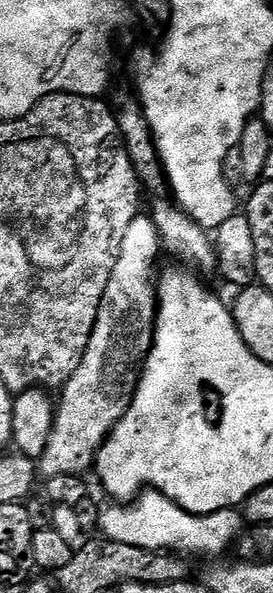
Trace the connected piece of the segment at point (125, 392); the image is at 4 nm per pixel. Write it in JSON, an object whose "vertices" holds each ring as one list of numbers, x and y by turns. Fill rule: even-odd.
{"vertices":[[138,215,122,239,122,251,86,347,78,371,62,387,52,418,52,433,38,458,38,473,47,479,54,475,79,477,93,468,96,452,112,434,112,429,124,418,140,386,144,364,156,334,158,312,158,268,156,260,162,254,160,232,151,216],[64,393,64,394,63,394]]}

